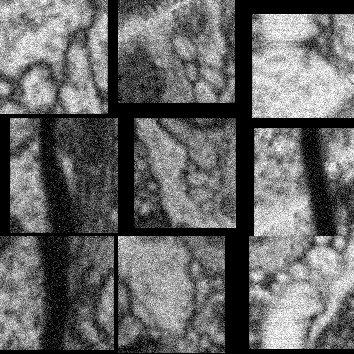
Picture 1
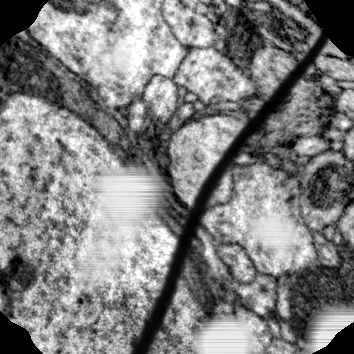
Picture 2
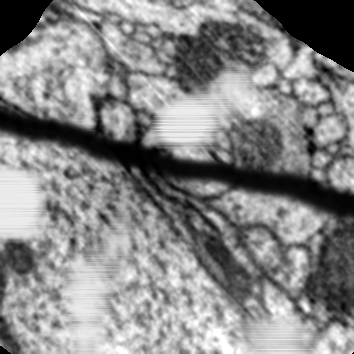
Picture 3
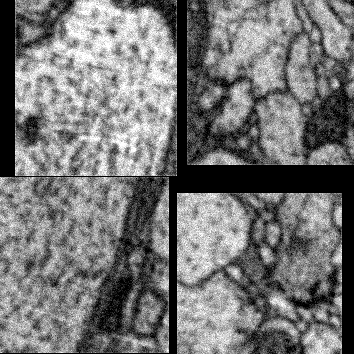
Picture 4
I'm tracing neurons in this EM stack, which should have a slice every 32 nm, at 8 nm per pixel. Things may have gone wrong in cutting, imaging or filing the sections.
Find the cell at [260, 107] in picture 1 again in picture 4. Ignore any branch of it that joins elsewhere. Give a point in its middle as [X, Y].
[199, 229]

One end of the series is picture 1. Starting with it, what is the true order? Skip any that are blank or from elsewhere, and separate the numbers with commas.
1, 3, 2, 4

